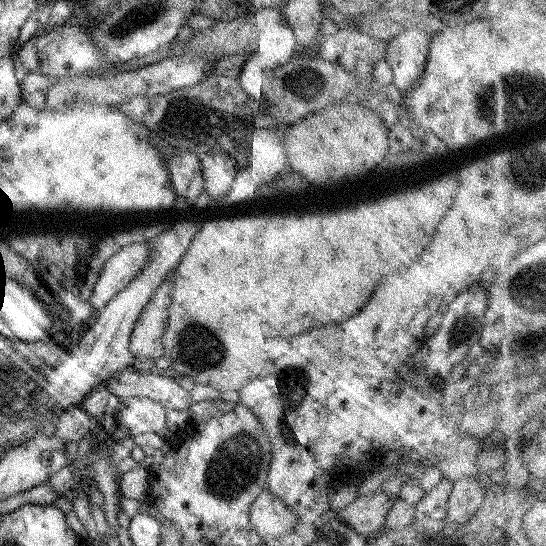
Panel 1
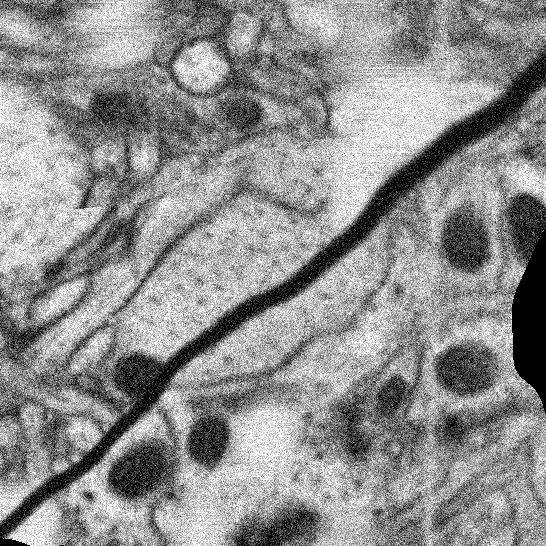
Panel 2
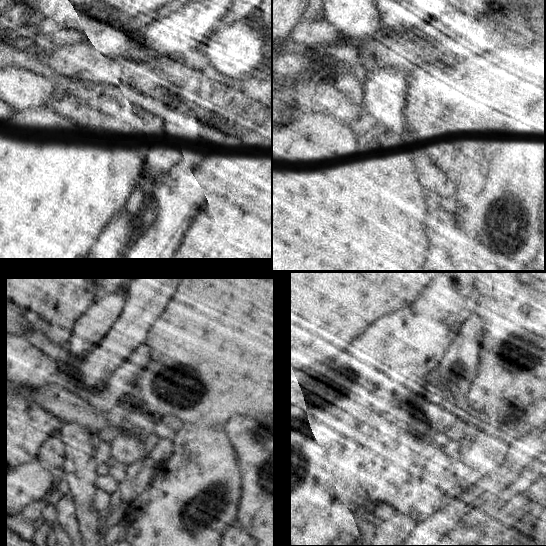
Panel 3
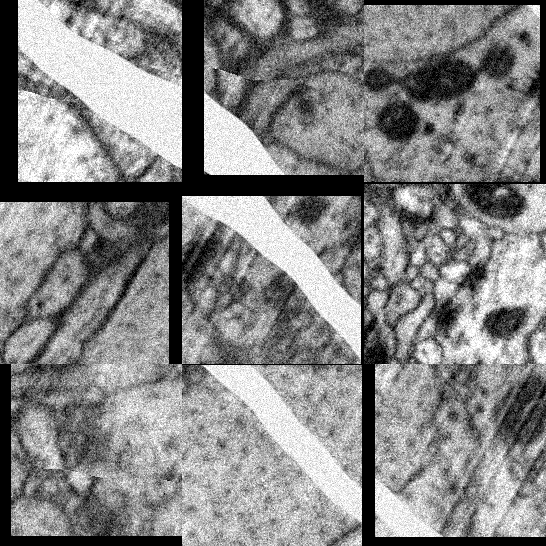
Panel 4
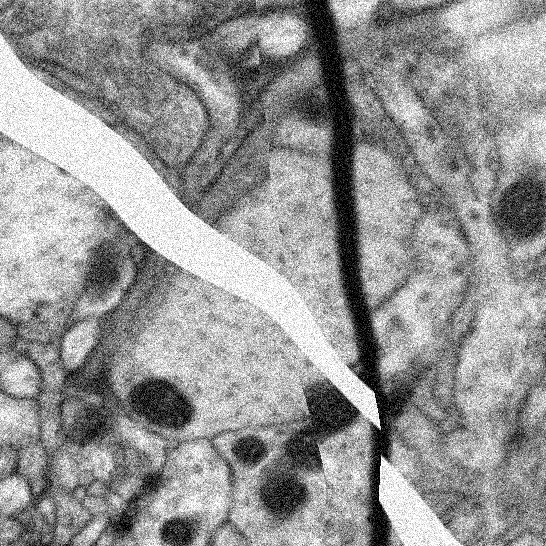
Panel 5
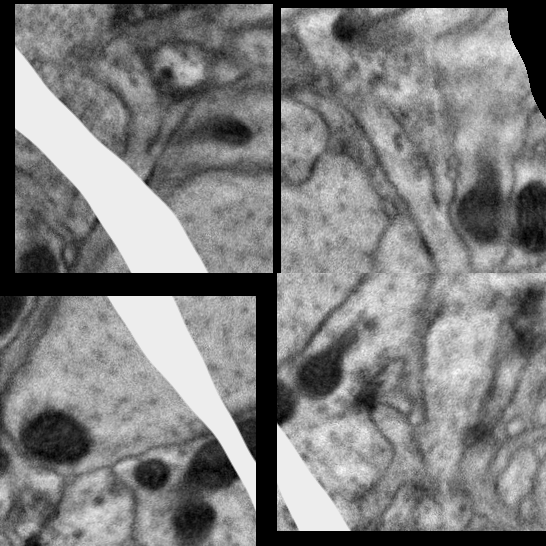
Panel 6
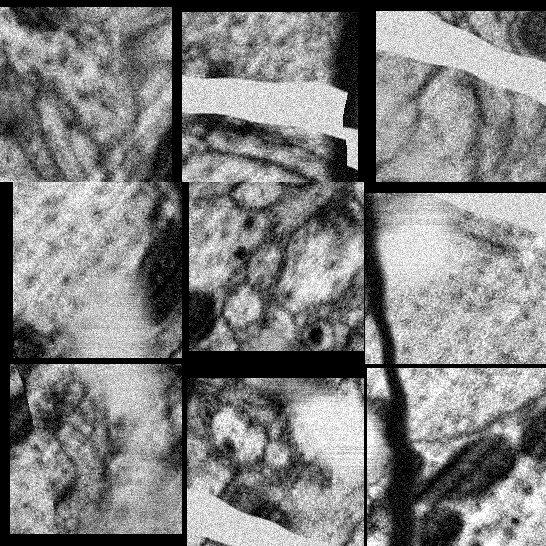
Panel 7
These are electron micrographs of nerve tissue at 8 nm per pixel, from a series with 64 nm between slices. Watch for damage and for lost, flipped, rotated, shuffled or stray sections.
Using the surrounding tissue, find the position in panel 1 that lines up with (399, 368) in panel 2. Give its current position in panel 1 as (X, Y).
(470, 295)

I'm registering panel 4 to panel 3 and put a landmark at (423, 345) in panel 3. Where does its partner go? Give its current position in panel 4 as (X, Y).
(190, 224)

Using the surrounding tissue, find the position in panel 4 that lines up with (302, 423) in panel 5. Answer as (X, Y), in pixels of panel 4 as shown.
(418, 63)

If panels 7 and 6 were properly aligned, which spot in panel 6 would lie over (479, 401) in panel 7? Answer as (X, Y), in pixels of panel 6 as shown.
(229, 387)

